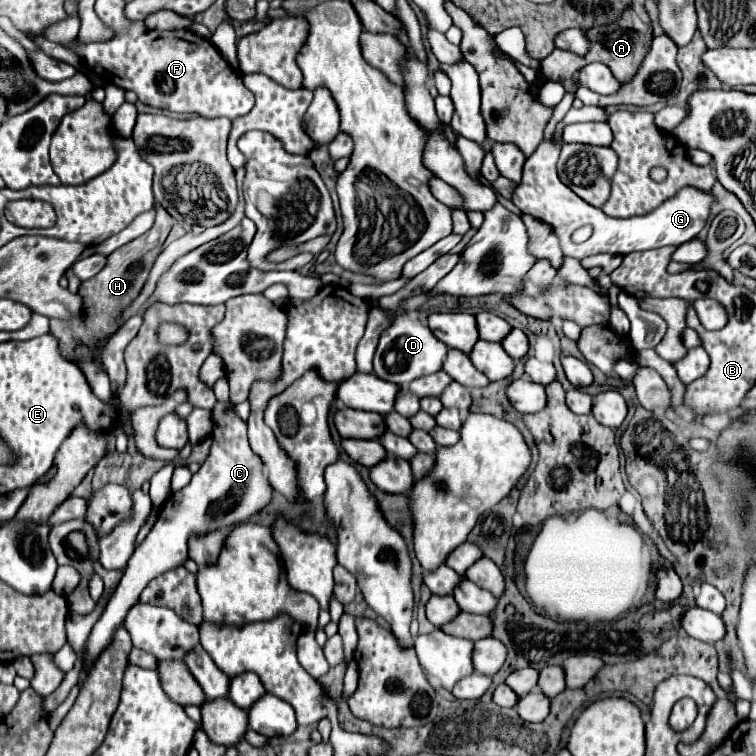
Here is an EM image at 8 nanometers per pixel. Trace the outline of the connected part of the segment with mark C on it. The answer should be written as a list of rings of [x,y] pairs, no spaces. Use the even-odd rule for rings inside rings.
[[[216,402],[212,410],[212,420],[214,420],[214,442],[210,448],[210,456],[206,462],[200,466],[200,470],[192,476],[190,484],[182,488],[180,492],[174,492],[162,506],[160,506],[160,516],[158,522],[154,524],[152,532],[146,536],[146,540],[136,548],[132,554],[124,576],[110,598],[108,606],[104,608],[102,616],[92,628],[92,634],[86,642],[86,666],[90,666],[96,656],[108,646],[112,640],[112,634],[118,626],[122,626],[124,616],[128,610],[136,604],[140,592],[146,588],[146,584],[154,578],[160,576],[172,568],[178,568],[186,558],[188,558],[188,538],[190,534],[206,534],[218,528],[232,528],[252,514],[256,514],[264,504],[270,502],[272,496],[272,486],[268,478],[264,476],[264,466],[260,458],[252,452],[248,444],[248,434],[246,434],[246,422],[242,422],[234,414],[232,402],[222,404]]]

